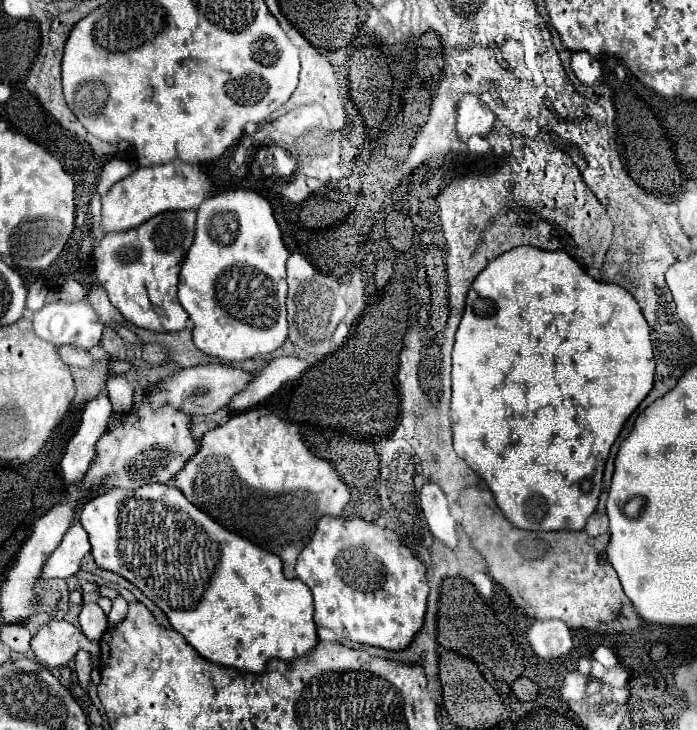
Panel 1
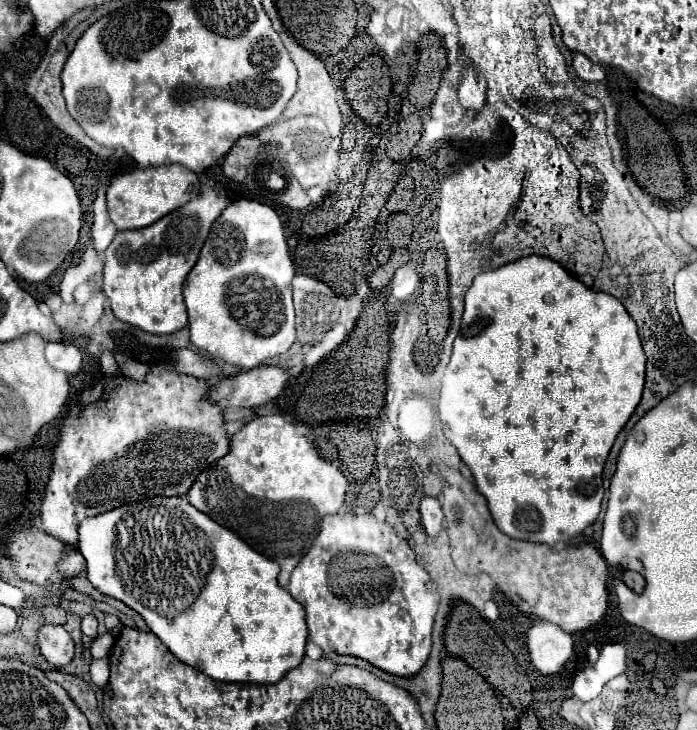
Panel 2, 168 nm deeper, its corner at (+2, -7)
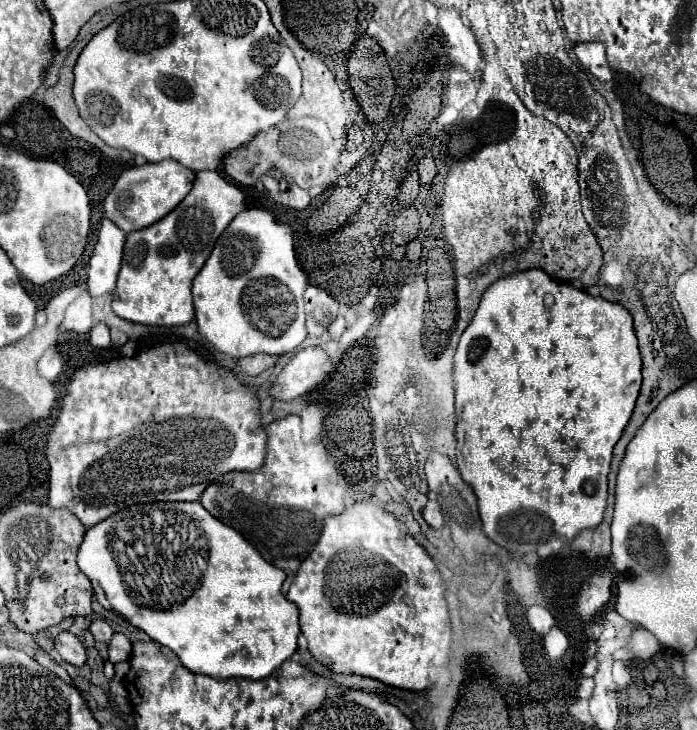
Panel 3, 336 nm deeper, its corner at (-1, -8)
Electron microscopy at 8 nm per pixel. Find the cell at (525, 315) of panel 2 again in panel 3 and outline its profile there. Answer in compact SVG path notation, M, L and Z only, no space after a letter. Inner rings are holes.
M531 268L531 270L523 270L523 272L515 272L515 274L507 274L499 280L495 280L481 296L481 302L479 302L479 308L471 320L471 324L467 326L467 330L461 334L461 340L459 340L459 346L457 346L457 352L455 352L455 358L453 358L453 382L455 382L455 414L459 416L457 418L457 428L455 428L455 438L457 438L457 466L461 470L461 476L463 480L473 488L475 496L477 496L477 502L479 502L479 514L481 514L481 522L483 522L483 532L493 540L497 542L499 546L515 552L517 556L523 556L527 552L537 552L539 558L547 558L555 552L559 552L561 548L565 548L567 544L571 544L571 540L585 528L595 528L601 524L603 520L603 512L605 512L605 504L607 504L607 474L609 474L609 464L611 464L611 454L613 454L613 446L617 444L623 428L627 426L629 418L631 418L631 412L635 408L635 400L639 396L639 390L641 390L641 354L639 354L639 348L637 348L637 336L635 336L635 328L633 328L633 316L617 302L609 302L601 296L593 298L591 294L587 294L585 290L577 290L573 288L571 284L567 282L561 282L561 280L555 280L553 276L549 276L545 270L539 270L539 268Z

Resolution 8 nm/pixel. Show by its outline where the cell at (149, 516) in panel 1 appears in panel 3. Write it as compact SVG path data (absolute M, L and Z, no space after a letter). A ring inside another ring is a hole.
M149 502L149 504L135 504L131 508L125 508L125 510L109 516L107 520L99 522L97 526L93 526L93 528L89 528L85 532L83 544L79 548L77 564L87 574L87 578L91 580L95 596L101 602L103 608L119 612L133 626L137 626L143 632L147 632L155 642L171 648L179 656L183 666L187 666L191 672L205 674L205 676L211 676L215 680L227 680L227 678L263 680L263 678L271 676L297 650L297 638L301 634L301 630L299 630L299 608L293 602L289 602L285 598L285 594L281 592L281 586L283 586L283 580L285 580L285 572L279 570L277 566L269 564L237 530L233 530L233 528L221 524L217 518L213 518L201 506L201 502ZM119 526L125 526L129 530L129 542L127 540L123 542L121 534L117 532Z

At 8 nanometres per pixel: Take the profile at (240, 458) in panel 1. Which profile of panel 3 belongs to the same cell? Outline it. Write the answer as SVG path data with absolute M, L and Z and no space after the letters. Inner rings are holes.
M291 414L281 420L275 420L269 426L265 426L265 432L267 432L267 454L265 454L263 466L253 472L223 474L221 478L217 478L215 482L211 482L205 488L205 492L201 494L201 504L217 520L221 520L223 524L241 532L271 564L275 564L277 568L281 568L287 574L287 578L283 582L283 592L287 592L297 568L309 556L315 542L319 540L323 520L331 514L343 512L345 484L341 482L341 476L339 476L335 464L329 460L329 454L321 442L321 438L313 438L309 442L303 440L299 416Z

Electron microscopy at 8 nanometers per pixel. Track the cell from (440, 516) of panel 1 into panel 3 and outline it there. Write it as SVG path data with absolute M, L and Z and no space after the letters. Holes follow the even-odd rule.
M435 500L427 502L427 506L423 508L423 518L431 528L441 528L443 526L443 514L441 514L441 508Z

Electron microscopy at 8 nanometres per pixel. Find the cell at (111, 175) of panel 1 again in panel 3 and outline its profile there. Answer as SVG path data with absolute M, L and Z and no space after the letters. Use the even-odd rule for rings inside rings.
M103 218L99 238L89 260L89 294L107 294L115 290L115 278L121 268L125 232L119 230L109 218Z

